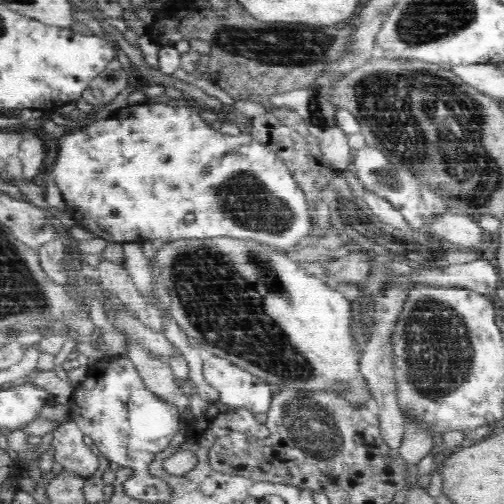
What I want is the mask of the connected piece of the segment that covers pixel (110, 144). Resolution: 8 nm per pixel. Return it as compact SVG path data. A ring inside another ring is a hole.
M148 102L138 103L136 105L128 105L127 108L121 108L114 113L113 116L109 116L107 119L102 119L101 121L96 121L90 123L83 128L76 129L72 131L72 134L66 133L63 137L58 139L58 155L54 162L52 175L54 177L56 186L61 191L62 197L68 205L69 214L68 222L72 222L82 226L82 228L90 230L94 233L94 236L98 238L104 238L107 242L140 242L148 241L148 238L162 239L164 242L168 243L178 239L186 238L215 238L216 236L228 236L230 239L242 239L242 240L252 240L254 242L264 244L266 247L270 246L272 248L278 248L280 251L287 250L290 246L294 247L296 244L300 243L300 240L306 238L310 232L312 232L312 217L310 217L310 207L308 207L308 200L305 198L305 193L300 188L300 185L296 183L296 178L292 176L292 173L288 170L287 164L284 163L282 159L272 150L266 148L255 139L255 137L250 136L250 134L238 134L232 136L230 134L222 134L222 132L216 132L214 128L210 128L208 124L204 124L204 120L199 115L198 112L194 111L192 106L168 106L166 103L152 103L152 106L148 106Z

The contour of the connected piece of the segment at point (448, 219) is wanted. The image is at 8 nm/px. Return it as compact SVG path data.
M444 211L425 221L425 228L435 232L437 236L454 243L457 248L486 252L482 248L484 230L478 225L478 219L462 213L452 214Z

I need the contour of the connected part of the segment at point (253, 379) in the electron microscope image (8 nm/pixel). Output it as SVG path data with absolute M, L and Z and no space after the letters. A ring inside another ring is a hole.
M213 355L203 360L203 375L220 394L219 403L231 408L244 408L254 415L267 413L270 409L273 398L270 383L226 359Z

